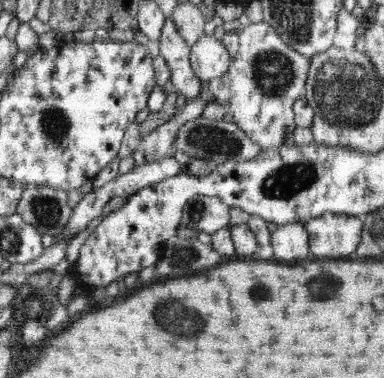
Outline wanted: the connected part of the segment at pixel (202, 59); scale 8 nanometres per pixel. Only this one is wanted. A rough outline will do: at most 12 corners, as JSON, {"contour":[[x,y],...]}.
{"contour":[[204,35],[190,61],[204,82],[227,73],[232,58],[222,40]]}

